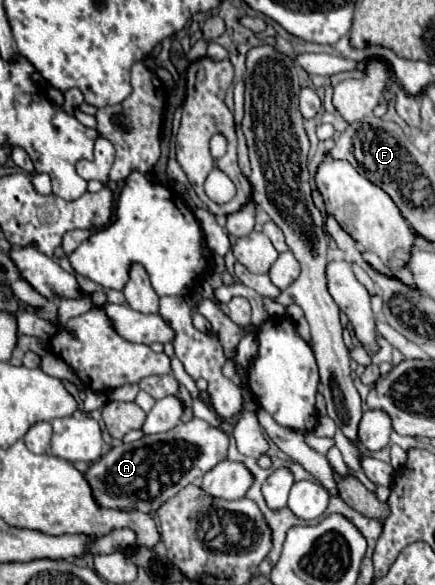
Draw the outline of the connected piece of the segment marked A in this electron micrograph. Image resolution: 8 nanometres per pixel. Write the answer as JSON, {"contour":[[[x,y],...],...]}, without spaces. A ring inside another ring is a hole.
{"contour":[[[193,418],[189,422],[181,422],[169,432],[143,436],[137,442],[111,448],[105,456],[87,468],[85,480],[89,482],[99,508],[125,512],[139,510],[151,514],[187,484],[197,482],[215,464],[225,460],[227,446],[229,436],[225,432],[211,428],[211,424],[205,420]]]}

